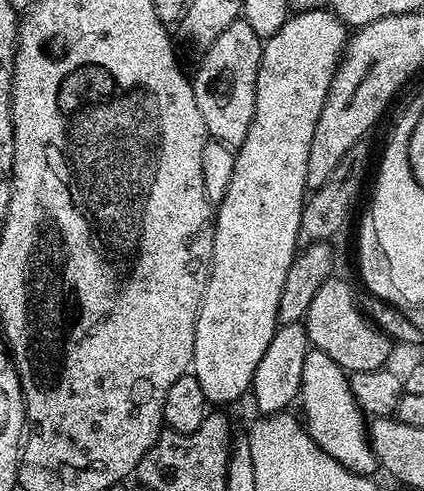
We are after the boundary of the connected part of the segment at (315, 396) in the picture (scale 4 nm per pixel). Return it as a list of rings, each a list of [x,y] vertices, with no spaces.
[[[314,347],[308,348],[304,357],[298,400],[303,401],[301,417],[306,431],[321,451],[354,473],[371,475],[376,472],[375,452],[371,450],[371,438],[367,436],[368,422],[351,390],[349,374],[336,361],[329,359],[329,355]]]

